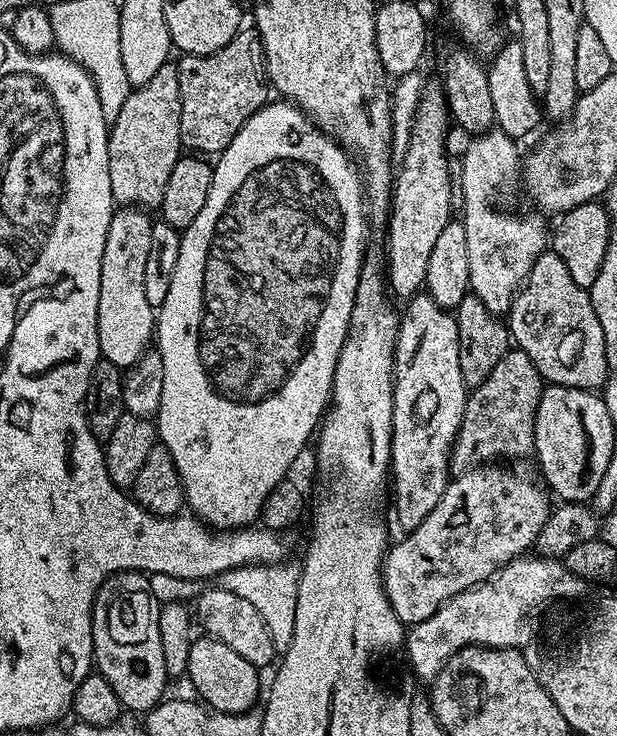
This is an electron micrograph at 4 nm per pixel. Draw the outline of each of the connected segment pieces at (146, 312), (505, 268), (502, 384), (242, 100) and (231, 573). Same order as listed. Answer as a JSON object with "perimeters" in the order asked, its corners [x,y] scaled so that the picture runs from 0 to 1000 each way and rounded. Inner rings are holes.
{"perimeters":[[[[191,285],[183,289],[173,313],[172,336],[165,342],[165,370],[160,372],[159,451],[160,476],[167,488],[191,497],[209,500],[222,493],[245,466],[253,427],[233,397],[233,370],[243,345],[248,300],[230,285]]],[[[799,177],[767,185],[757,193],[759,202],[752,207],[746,228],[742,223],[742,261],[752,265],[749,300],[760,340],[760,393],[763,401],[781,405],[781,416],[788,416],[788,421],[815,431],[828,421],[833,405],[849,387],[849,379],[859,372],[865,356],[890,336],[891,310],[882,306],[883,295],[874,287],[861,285],[851,293],[835,293],[830,288],[804,283],[804,260],[827,254],[835,245],[838,249],[846,234],[846,207],[836,202],[838,192],[818,179]]],[[[827,473],[801,497],[801,504],[788,514],[788,519],[768,527],[754,542],[746,587],[739,592],[739,603],[733,607],[728,625],[731,640],[750,644],[765,636],[812,626],[807,625],[810,622],[861,621],[867,615],[867,565],[880,529],[882,518],[875,504],[859,490],[859,484],[843,474]]],[[[391,37],[386,46],[360,68],[347,73],[332,76],[301,76],[290,77],[285,94],[288,95],[288,109],[295,117],[295,171],[292,173],[292,194],[300,202],[310,204],[318,209],[337,209],[345,207],[355,209],[363,205],[366,198],[399,171],[399,166],[420,147],[436,140],[438,115],[434,99],[428,96],[428,64],[421,56],[413,37]]],[[[481,765],[413,766],[363,776],[347,785],[348,798],[376,804],[402,815],[425,837],[449,885],[459,886],[475,870],[476,841],[481,827],[486,770]]]]}

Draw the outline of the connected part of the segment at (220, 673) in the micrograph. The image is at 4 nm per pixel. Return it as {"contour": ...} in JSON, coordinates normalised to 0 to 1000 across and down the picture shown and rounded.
{"contour":[[[331,861],[316,865],[308,880],[308,899],[305,901],[305,910],[301,914],[303,923],[308,921],[316,938],[327,946],[326,952],[347,967],[360,970],[382,970],[410,966],[413,959],[420,955],[425,935],[421,940],[421,913],[412,904],[405,902],[402,897],[387,891],[381,883],[374,883],[368,875],[357,872],[350,867]]]}

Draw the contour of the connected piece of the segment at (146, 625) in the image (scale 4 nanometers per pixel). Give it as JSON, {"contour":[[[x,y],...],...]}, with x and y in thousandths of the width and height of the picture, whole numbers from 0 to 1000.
{"contour":[[[188,777],[165,791],[149,825],[149,889],[152,908],[169,918],[193,951],[193,961],[235,970],[267,950],[266,933],[276,928],[269,899],[263,895],[263,861],[256,861],[261,822],[246,811],[241,784],[230,777]]]}

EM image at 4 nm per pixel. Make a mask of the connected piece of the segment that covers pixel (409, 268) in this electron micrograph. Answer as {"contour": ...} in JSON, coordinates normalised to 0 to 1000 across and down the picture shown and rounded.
{"contour":[[[689,124],[681,136],[676,152],[671,155],[663,201],[655,216],[647,219],[645,232],[639,239],[635,253],[635,281],[629,291],[626,317],[629,315],[629,337],[626,336],[626,385],[634,401],[666,405],[689,390],[690,364],[695,360],[697,345],[702,344],[708,325],[734,298],[733,261],[736,266],[736,228],[726,224],[726,139],[718,124]]]}

